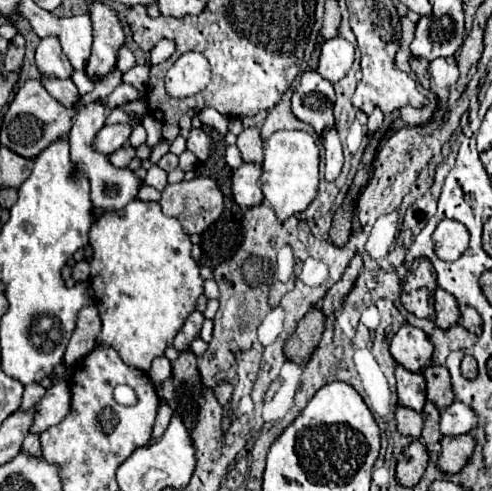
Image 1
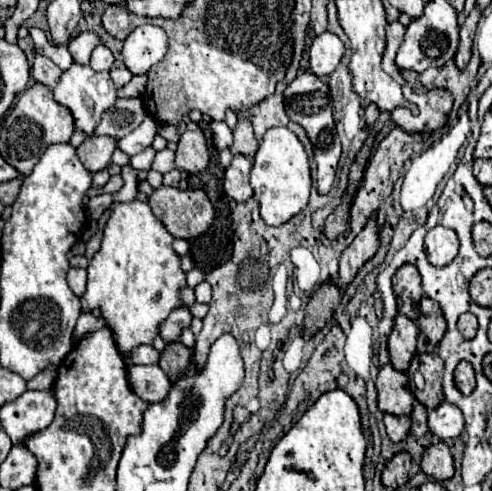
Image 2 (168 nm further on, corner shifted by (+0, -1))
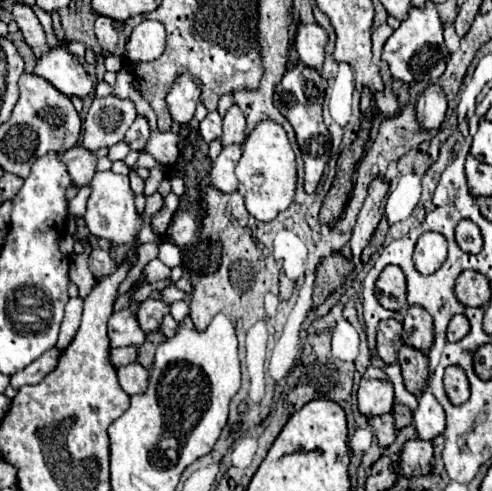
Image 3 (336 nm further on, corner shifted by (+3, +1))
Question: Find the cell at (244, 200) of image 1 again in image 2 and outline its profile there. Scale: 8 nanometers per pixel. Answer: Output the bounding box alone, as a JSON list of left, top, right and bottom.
[223,154,253,202]

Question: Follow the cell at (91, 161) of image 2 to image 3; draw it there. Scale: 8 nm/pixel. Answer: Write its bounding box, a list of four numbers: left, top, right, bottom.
[62,146,96,186]

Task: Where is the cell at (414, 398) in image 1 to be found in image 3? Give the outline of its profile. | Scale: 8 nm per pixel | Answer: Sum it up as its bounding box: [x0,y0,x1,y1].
[358,366,394,416]

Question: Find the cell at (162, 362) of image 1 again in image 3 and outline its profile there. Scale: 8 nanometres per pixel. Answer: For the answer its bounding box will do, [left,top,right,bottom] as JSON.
[110,346,138,368]

